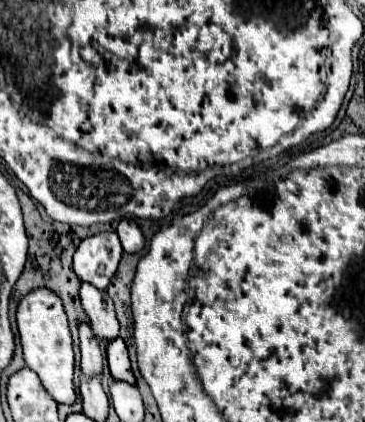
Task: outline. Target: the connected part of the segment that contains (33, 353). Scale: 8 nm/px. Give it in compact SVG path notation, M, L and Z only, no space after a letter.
M37 288L29 292L17 308L17 326L19 326L25 364L39 376L45 392L57 404L67 404L67 406L75 404L77 392L73 384L73 362L75 362L73 342L61 300L55 294L49 294L49 290Z

